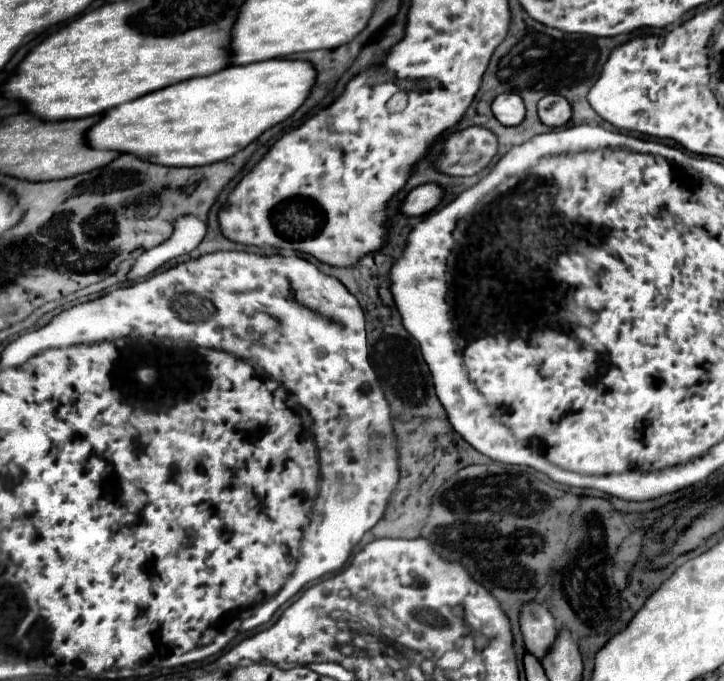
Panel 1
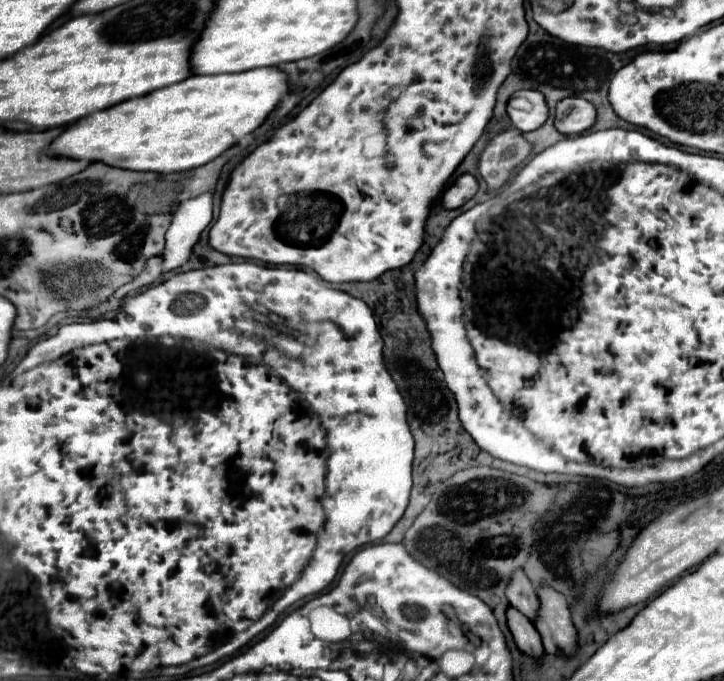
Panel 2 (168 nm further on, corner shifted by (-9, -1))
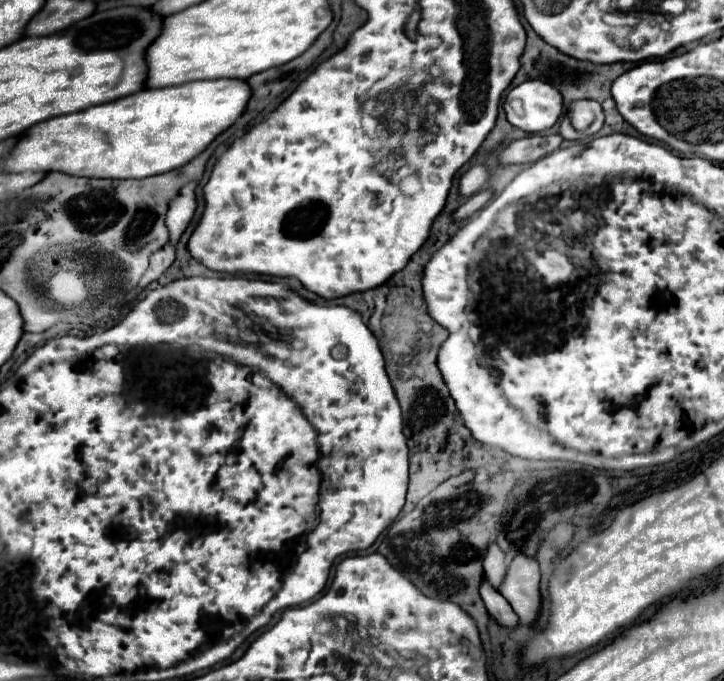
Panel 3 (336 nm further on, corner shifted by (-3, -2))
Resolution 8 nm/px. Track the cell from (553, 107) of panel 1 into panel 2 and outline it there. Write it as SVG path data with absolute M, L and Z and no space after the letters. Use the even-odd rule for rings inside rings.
M581 97L563 99L555 107L555 127L563 135L583 133L593 125L593 121L595 121L595 107Z

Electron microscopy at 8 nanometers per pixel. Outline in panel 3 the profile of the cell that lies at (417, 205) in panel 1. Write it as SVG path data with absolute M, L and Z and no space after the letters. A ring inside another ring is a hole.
M475 164L471 166L463 176L461 176L461 182L459 182L459 188L461 188L461 194L463 196L473 196L475 192L479 192L489 180L489 168L485 164Z

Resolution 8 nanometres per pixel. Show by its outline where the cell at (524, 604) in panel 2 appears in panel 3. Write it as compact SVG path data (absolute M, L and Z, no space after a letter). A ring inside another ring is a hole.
M493 542L489 546L489 550L485 552L483 556L483 572L485 572L485 578L495 586L499 588L503 576L505 576L505 570L507 570L507 564L505 564L505 554L503 550Z

